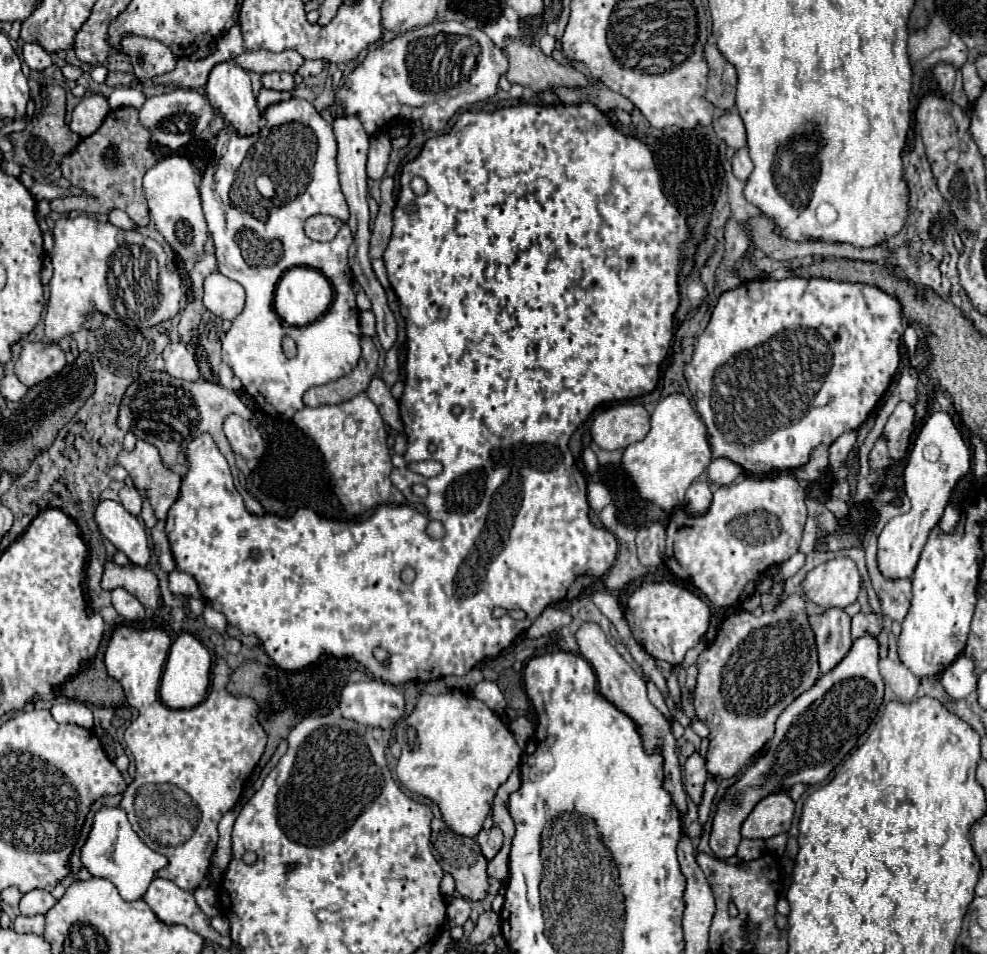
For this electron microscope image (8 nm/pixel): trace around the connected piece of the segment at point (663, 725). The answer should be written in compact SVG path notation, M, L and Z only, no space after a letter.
M584 624L578 632L576 632L576 640L580 644L580 654L592 664L594 672L596 672L596 678L598 678L598 690L600 694L610 702L614 704L620 712L624 712L626 716L630 716L636 726L638 726L638 732L642 736L642 744L644 744L644 750L646 754L652 754L652 752L660 752L662 758L664 758L664 766L662 766L662 774L664 774L664 788L670 792L672 796L672 802L674 806L678 808L680 816L686 814L688 806L686 806L686 792L684 792L684 786L682 786L682 776L680 776L680 762L678 762L678 756L676 756L676 738L672 736L672 730L670 730L670 724L668 720L664 718L662 712L658 712L648 696L646 696L646 682L632 670L632 666L628 662L624 662L624 658L614 650L614 646L606 640L604 632L600 630L600 626L596 624Z

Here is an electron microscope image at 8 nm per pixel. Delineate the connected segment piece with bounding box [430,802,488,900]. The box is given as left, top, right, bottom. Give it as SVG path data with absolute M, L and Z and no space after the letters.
M430 802L430 810L434 814L434 818L432 818L432 854L434 854L436 862L442 866L444 872L448 872L448 874L454 876L456 890L458 890L460 896L464 896L468 900L484 900L486 894L488 894L488 876L486 876L486 864L488 864L488 860L484 858L480 846L476 844L474 838L466 838L466 836L454 834L442 822L436 804Z

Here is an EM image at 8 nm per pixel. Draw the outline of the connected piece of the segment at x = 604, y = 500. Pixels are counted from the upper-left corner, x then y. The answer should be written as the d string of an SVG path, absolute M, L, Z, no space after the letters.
M590 482L588 484L588 504L590 504L590 508L600 512L611 501L611 493L602 482Z

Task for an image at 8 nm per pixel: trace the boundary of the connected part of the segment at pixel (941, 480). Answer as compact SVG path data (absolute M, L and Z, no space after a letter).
M942 410L932 412L916 432L904 470L906 496L910 498L912 508L908 514L892 518L878 536L878 566L884 576L912 576L930 530L938 524L954 486L970 472L970 466L970 444L962 436L962 430L954 424L954 418Z

